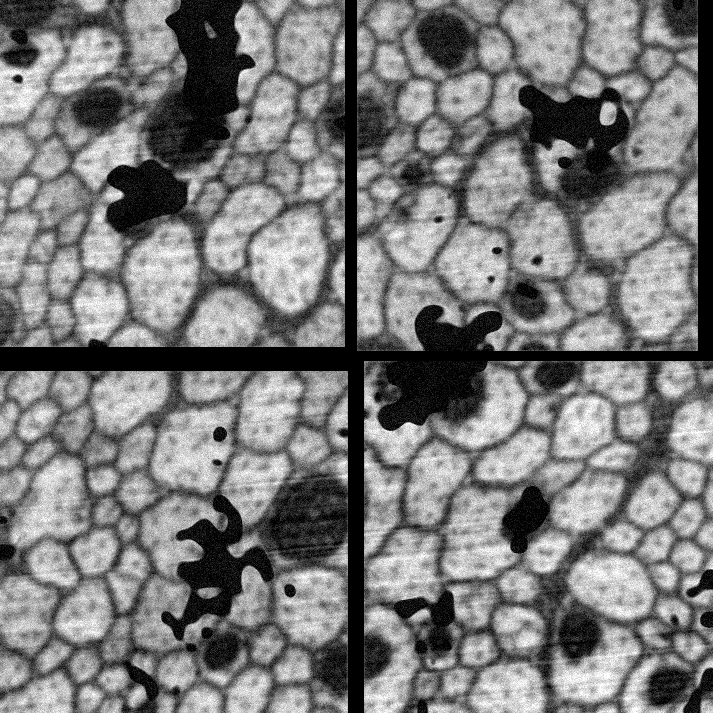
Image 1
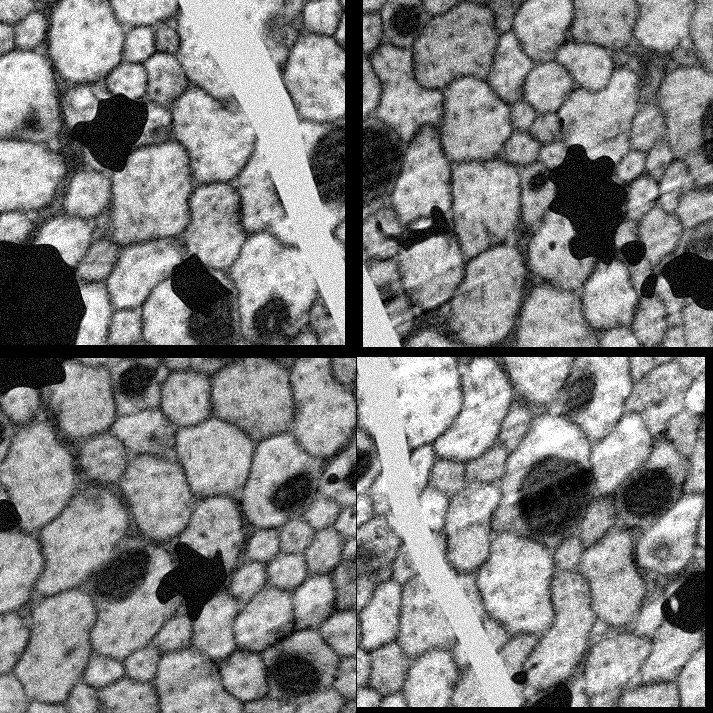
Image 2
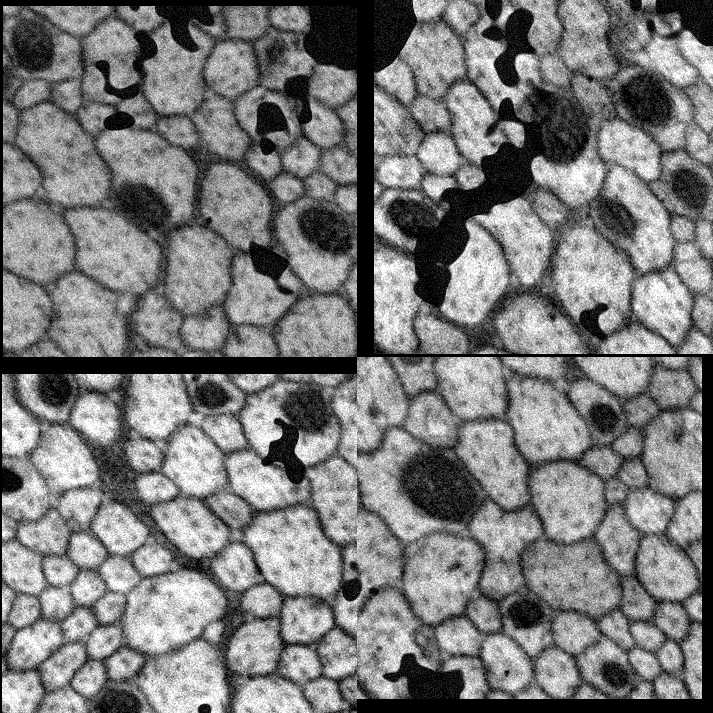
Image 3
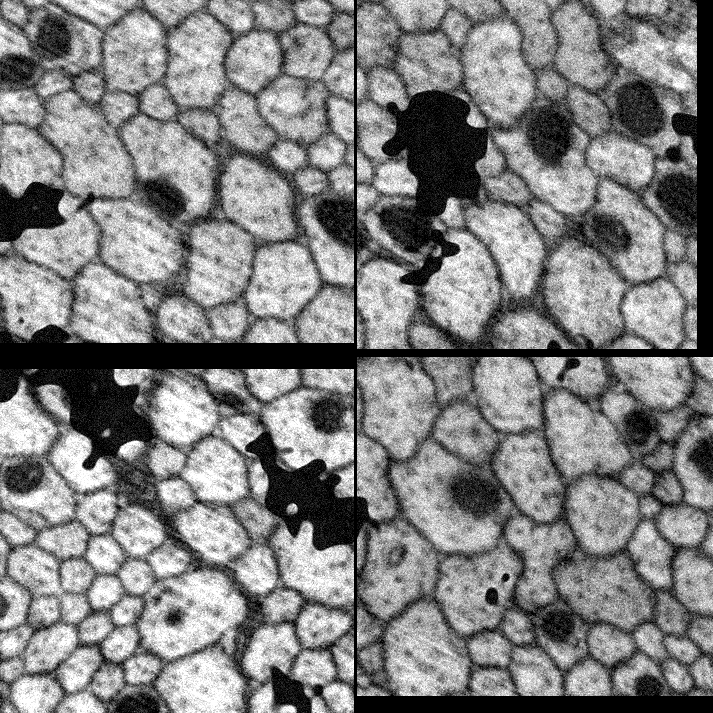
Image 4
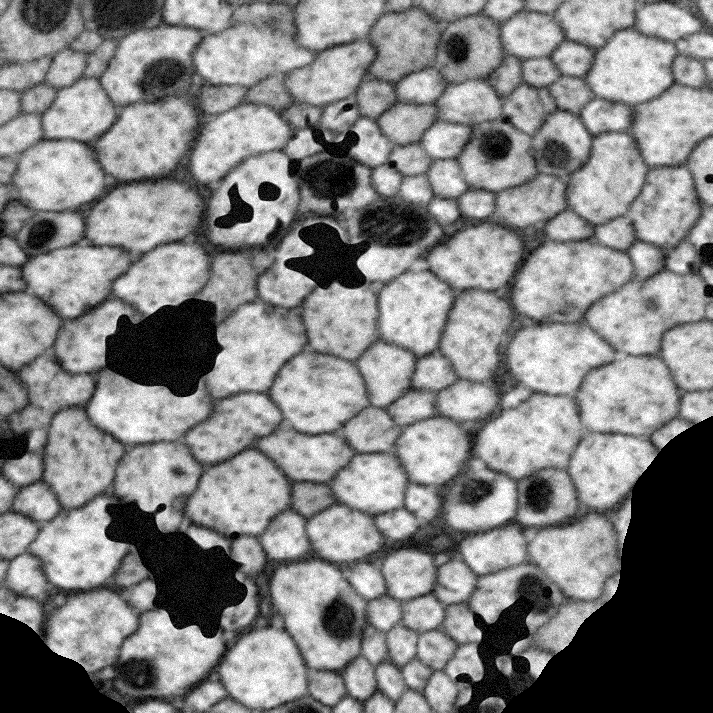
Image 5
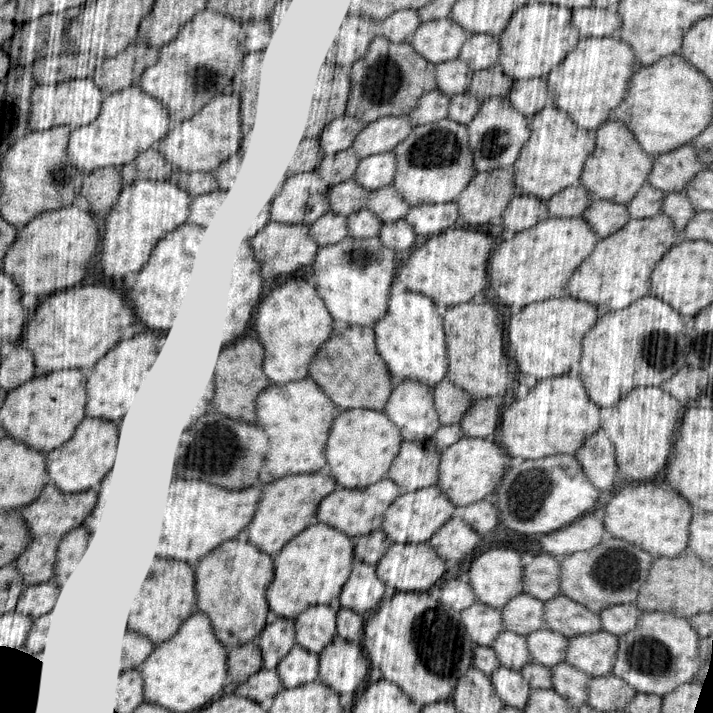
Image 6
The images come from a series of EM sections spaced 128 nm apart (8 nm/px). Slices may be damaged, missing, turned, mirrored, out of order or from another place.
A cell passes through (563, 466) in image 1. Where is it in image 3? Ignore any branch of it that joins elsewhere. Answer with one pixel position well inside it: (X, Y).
(234, 511)

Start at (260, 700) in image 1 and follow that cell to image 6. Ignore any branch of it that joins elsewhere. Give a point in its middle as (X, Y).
(10, 631)

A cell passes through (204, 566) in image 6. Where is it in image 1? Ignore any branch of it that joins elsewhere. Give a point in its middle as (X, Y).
(404, 576)

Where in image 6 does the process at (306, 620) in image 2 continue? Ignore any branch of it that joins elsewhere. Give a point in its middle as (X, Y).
(373, 172)

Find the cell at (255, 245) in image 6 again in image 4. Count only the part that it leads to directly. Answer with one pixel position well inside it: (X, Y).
(407, 227)

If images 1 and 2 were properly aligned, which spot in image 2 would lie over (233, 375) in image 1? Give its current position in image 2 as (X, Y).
(465, 294)

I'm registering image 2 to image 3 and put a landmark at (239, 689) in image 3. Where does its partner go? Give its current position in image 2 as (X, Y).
(68, 70)

